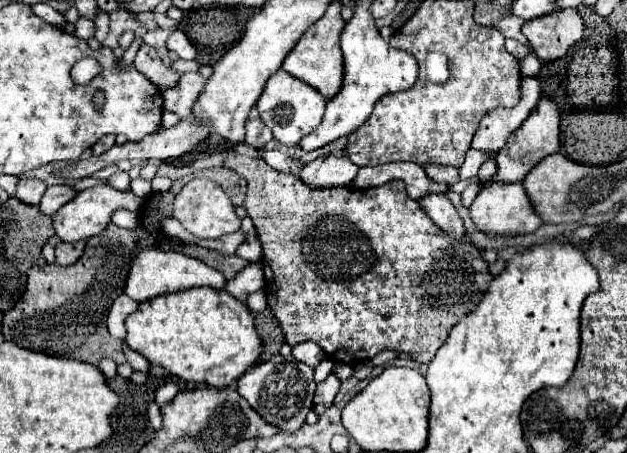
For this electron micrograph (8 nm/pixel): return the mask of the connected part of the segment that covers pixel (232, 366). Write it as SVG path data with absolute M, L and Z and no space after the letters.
M209 287L187 289L179 293L159 295L143 301L139 309L127 317L127 343L133 351L161 365L169 375L189 383L205 383L213 389L225 389L237 381L249 367L261 363L263 341L253 325L253 315L243 301L233 299L227 291L213 291Z

